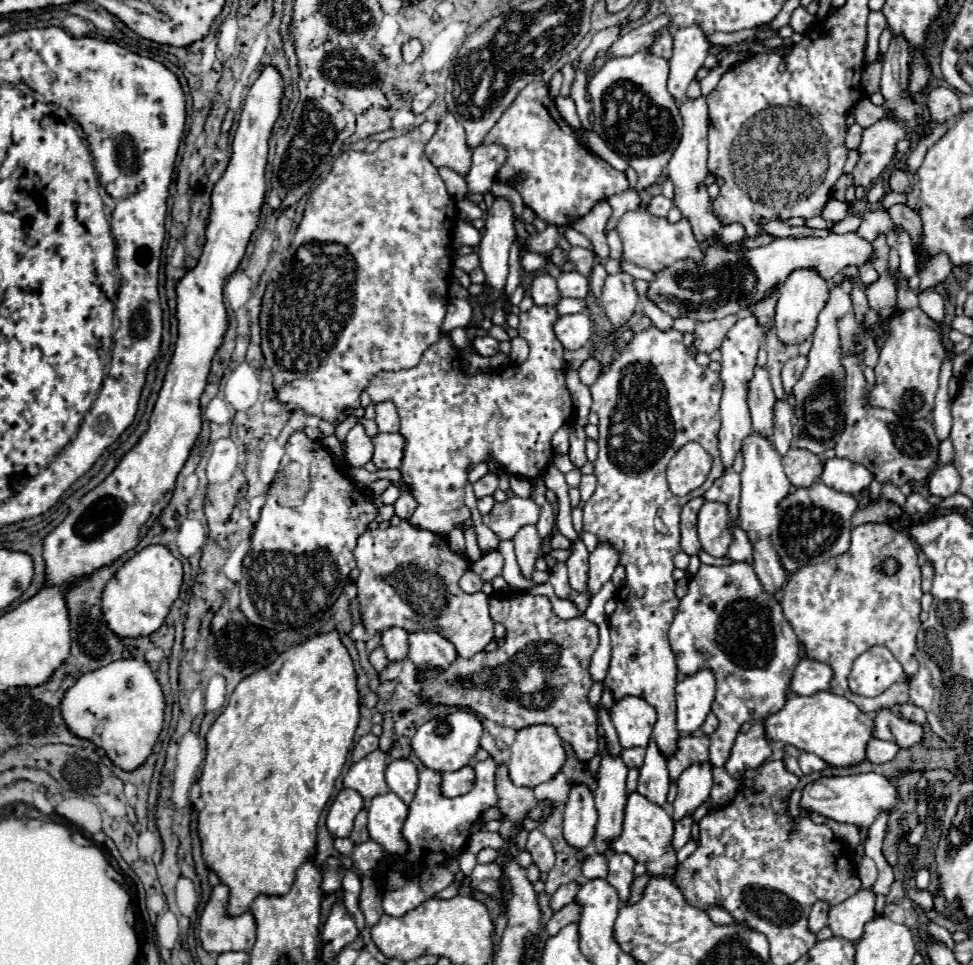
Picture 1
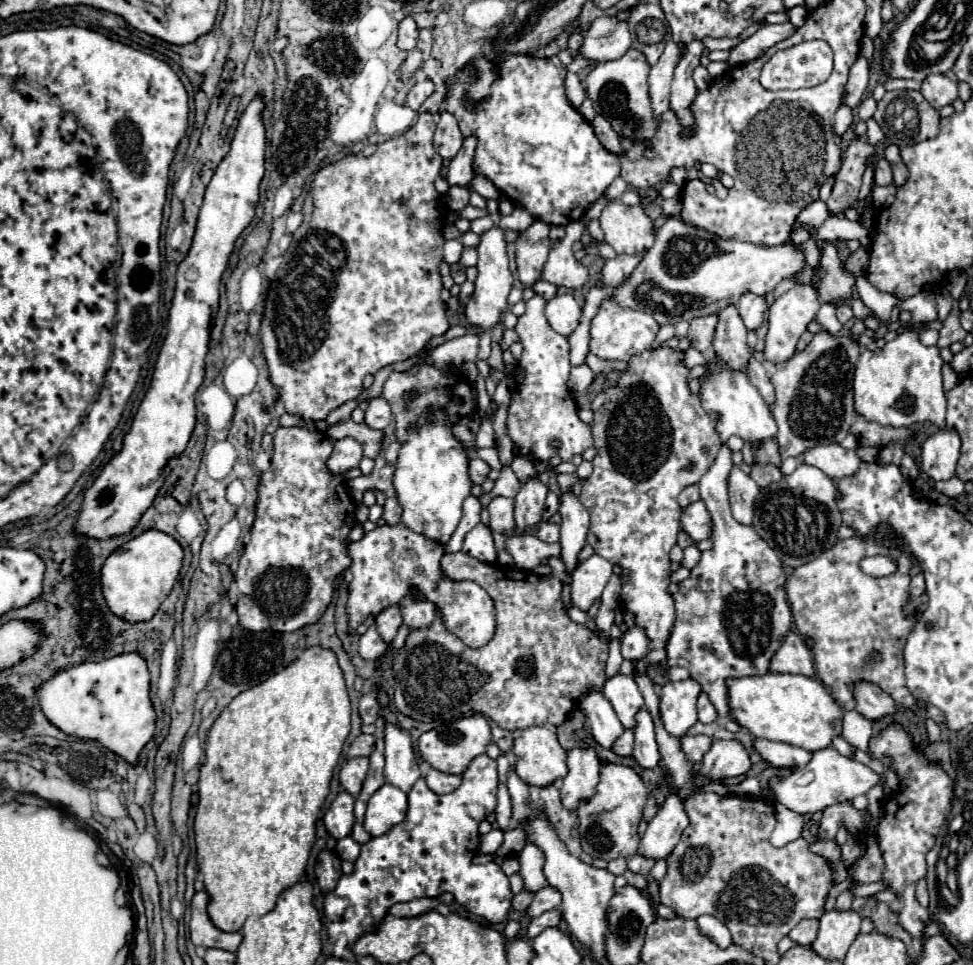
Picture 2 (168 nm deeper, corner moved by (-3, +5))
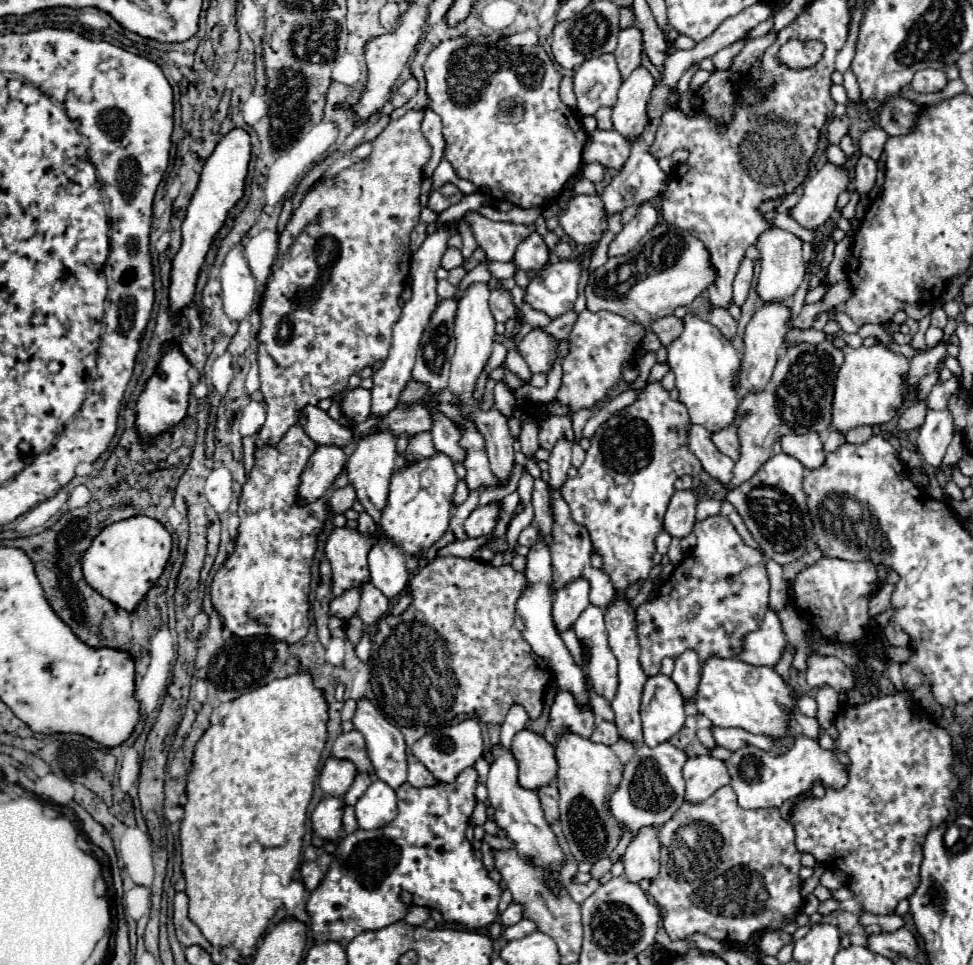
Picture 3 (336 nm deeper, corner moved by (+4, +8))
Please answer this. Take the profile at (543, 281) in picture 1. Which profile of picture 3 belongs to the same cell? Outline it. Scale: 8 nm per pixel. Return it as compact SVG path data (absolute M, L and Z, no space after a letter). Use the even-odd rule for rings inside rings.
M468 210L464 214L464 220L472 230L478 248L482 248L488 258L500 262L512 262L518 240L522 240L526 232L532 232L532 226L494 222L482 216L478 210Z

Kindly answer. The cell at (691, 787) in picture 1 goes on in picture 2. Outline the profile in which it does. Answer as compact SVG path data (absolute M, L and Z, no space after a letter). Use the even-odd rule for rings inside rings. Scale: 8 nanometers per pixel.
M669 795L659 813L649 821L649 827L641 839L641 853L645 857L663 859L681 841L683 831L689 825L685 803L679 795Z

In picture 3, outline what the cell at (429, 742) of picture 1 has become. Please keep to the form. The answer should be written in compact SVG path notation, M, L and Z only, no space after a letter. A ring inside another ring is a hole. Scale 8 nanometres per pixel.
M468 718L460 724L448 726L440 732L432 732L426 734L424 738L420 738L414 746L412 746L412 754L430 770L430 774L438 780L438 782L454 782L458 778L458 774L470 766L474 766L476 760L482 758L482 732L480 732L480 724L474 718Z

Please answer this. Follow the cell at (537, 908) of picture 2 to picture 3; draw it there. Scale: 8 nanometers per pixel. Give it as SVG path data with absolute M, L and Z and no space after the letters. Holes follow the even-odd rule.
M510 904L510 906L502 912L502 916L500 916L498 920L500 920L502 926L512 926L512 924L516 924L516 922L520 920L520 916L522 916L522 908L518 908L518 904Z

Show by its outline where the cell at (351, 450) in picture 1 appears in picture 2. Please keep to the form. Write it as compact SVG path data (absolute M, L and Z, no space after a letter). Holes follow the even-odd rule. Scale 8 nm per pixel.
M345 437L335 441L333 453L327 461L331 473L345 473L353 467L359 467L359 461L363 457L363 447L353 437Z

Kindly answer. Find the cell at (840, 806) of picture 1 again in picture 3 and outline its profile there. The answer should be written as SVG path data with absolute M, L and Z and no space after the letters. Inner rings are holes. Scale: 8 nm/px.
M806 736L794 738L784 754L760 750L756 746L738 748L728 760L724 760L724 764L730 774L730 786L738 798L738 806L746 810L780 806L786 800L810 792L818 780L822 780L826 788L842 788L846 784L846 766L838 762L832 750L822 750L818 740Z

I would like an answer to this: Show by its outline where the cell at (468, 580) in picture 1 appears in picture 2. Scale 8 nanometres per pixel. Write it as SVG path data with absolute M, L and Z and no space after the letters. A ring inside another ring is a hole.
M447 553L441 559L441 569L447 577L459 581L469 579L481 585L495 603L497 631L493 639L481 649L469 649L441 623L441 615L435 611L433 627L425 631L411 631L405 647L393 655L391 669L395 675L395 707L417 721L453 721L461 713L481 713L495 721L501 729L517 731L533 725L549 729L559 727L565 717L579 709L579 703L589 693L601 693L605 685L607 647L599 641L597 633L569 619L561 603L561 583L553 575L537 575L527 569L505 567L495 563L481 563L465 553Z

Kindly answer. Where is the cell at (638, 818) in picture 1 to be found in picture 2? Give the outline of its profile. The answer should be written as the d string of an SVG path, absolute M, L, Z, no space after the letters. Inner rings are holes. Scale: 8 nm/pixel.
M603 765L595 795L587 803L581 803L581 807L577 809L579 835L581 835L583 851L589 853L593 859L599 857L599 859L605 859L605 861L635 855L637 849L639 849L639 841L641 841L641 835L639 835L637 829L639 829L639 823L643 821L643 809L645 809L647 797L649 797L649 789L645 787L641 777L633 769L623 767L623 765Z

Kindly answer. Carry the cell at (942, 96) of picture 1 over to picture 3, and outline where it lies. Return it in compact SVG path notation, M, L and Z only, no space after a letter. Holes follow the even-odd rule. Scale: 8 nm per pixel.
M924 68L924 70L918 70L914 74L914 80L910 86L914 92L930 94L930 92L940 92L946 84L948 84L948 80L946 80L946 74L942 70Z

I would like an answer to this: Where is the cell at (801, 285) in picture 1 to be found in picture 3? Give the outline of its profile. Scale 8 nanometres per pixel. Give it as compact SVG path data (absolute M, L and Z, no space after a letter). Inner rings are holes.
M764 304L748 322L744 332L744 354L738 370L738 386L746 388L748 392L762 392L766 384L770 382L774 364L784 348L784 336L786 336L786 324L790 320L790 310L784 304Z

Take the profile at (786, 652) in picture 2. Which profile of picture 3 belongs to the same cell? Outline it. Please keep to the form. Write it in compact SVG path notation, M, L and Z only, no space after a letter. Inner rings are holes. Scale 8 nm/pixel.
M768 610L758 628L742 638L742 650L736 654L736 658L754 666L774 666L780 660L786 644L788 640L778 616Z

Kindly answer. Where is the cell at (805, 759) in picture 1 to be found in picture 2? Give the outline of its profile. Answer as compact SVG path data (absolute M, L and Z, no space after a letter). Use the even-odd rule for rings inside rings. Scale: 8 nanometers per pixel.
M757 739L755 749L773 767L805 767L805 763L809 763L809 759L813 757L813 753L807 749L801 749L789 743L767 741L767 739Z

